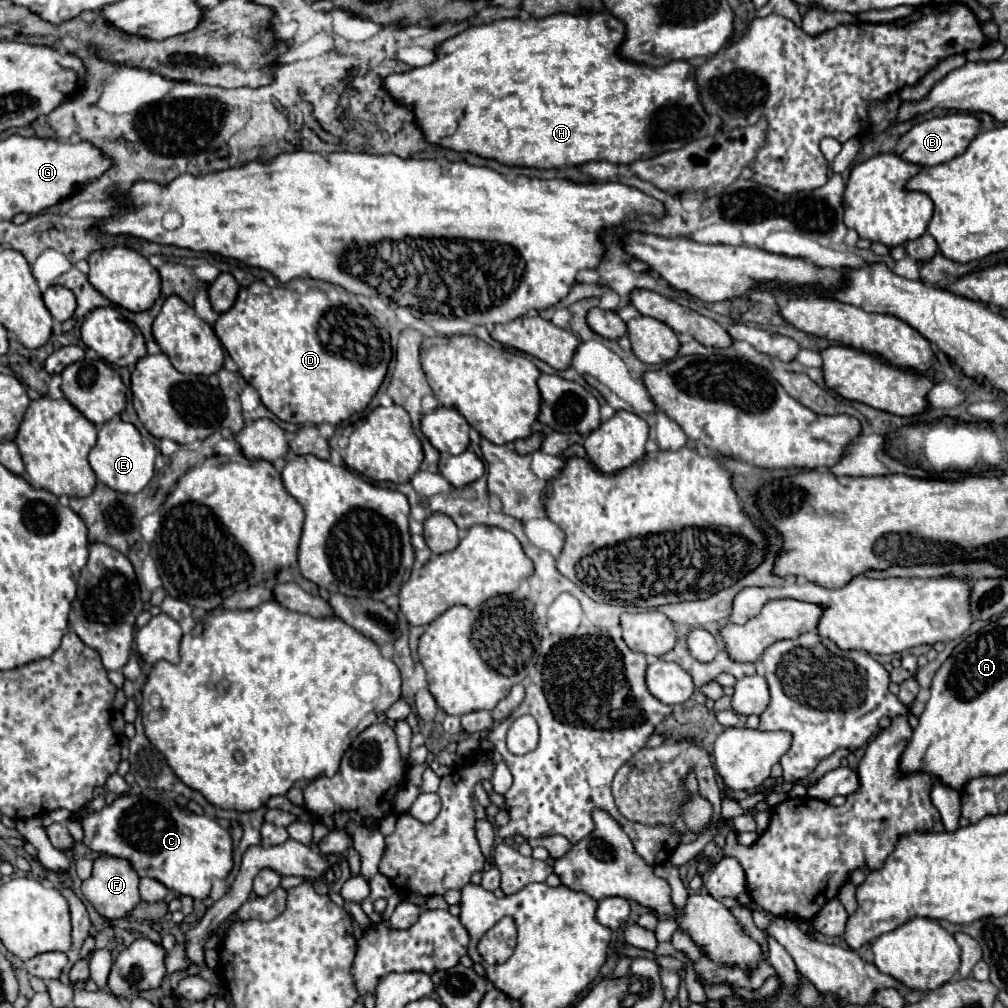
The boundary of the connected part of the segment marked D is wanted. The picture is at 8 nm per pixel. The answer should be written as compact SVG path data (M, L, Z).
M262 280L240 288L234 306L218 316L214 330L236 362L238 372L258 390L262 404L276 418L292 424L328 422L336 426L352 414L362 412L382 384L392 358L388 332L358 302L346 306L332 302L326 292L320 290L298 294L284 286L270 288Z

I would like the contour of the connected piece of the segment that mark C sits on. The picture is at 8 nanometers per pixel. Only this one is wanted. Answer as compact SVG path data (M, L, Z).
M126 794L110 806L80 820L84 844L92 852L120 856L132 862L140 876L162 882L168 890L204 900L214 878L226 878L234 866L232 836L214 818L180 808L162 794Z

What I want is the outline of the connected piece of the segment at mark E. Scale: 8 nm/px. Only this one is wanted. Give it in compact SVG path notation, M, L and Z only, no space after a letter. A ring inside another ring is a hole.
M112 418L98 426L98 442L90 450L90 466L96 472L98 480L116 492L140 492L154 474L154 458L156 448L150 440L144 440L136 426L122 422L120 418Z

